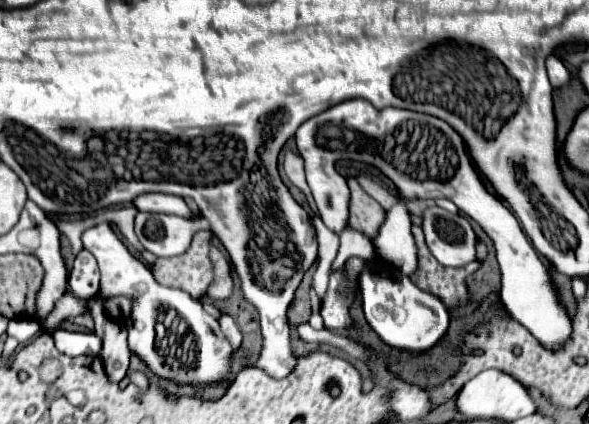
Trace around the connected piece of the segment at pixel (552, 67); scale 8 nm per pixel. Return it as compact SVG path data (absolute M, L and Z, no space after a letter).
M551 55L551 57L547 59L547 73L549 73L550 83L553 83L553 89L561 89L561 87L569 85L571 79L573 79L571 71L569 71L565 63L563 63L559 57L555 57L555 55Z

